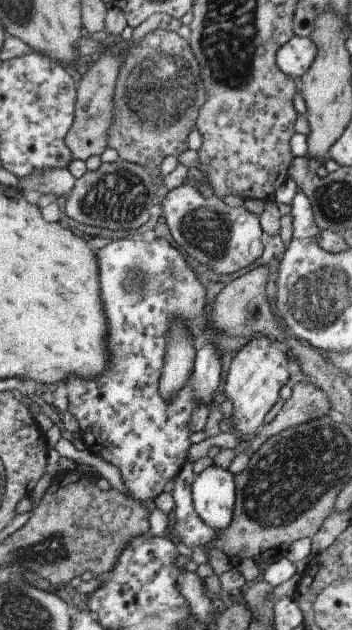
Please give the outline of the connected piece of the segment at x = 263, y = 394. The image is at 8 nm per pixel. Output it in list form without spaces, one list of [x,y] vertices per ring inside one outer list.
[[[256,335],[234,356],[228,375],[224,378],[223,392],[233,404],[236,434],[250,434],[262,426],[264,416],[272,410],[279,398],[280,388],[290,383],[290,359],[287,349],[266,335]]]

